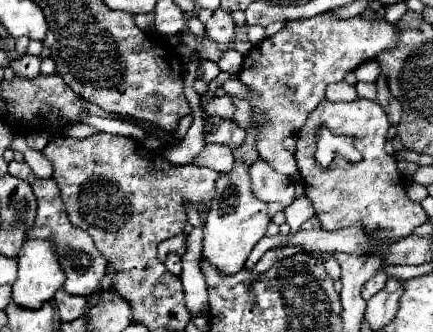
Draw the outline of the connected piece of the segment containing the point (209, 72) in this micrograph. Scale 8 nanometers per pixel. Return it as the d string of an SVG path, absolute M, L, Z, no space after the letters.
M203 60L203 62L199 64L199 78L203 78L205 82L211 82L217 74L219 74L219 66L217 66L215 62Z

